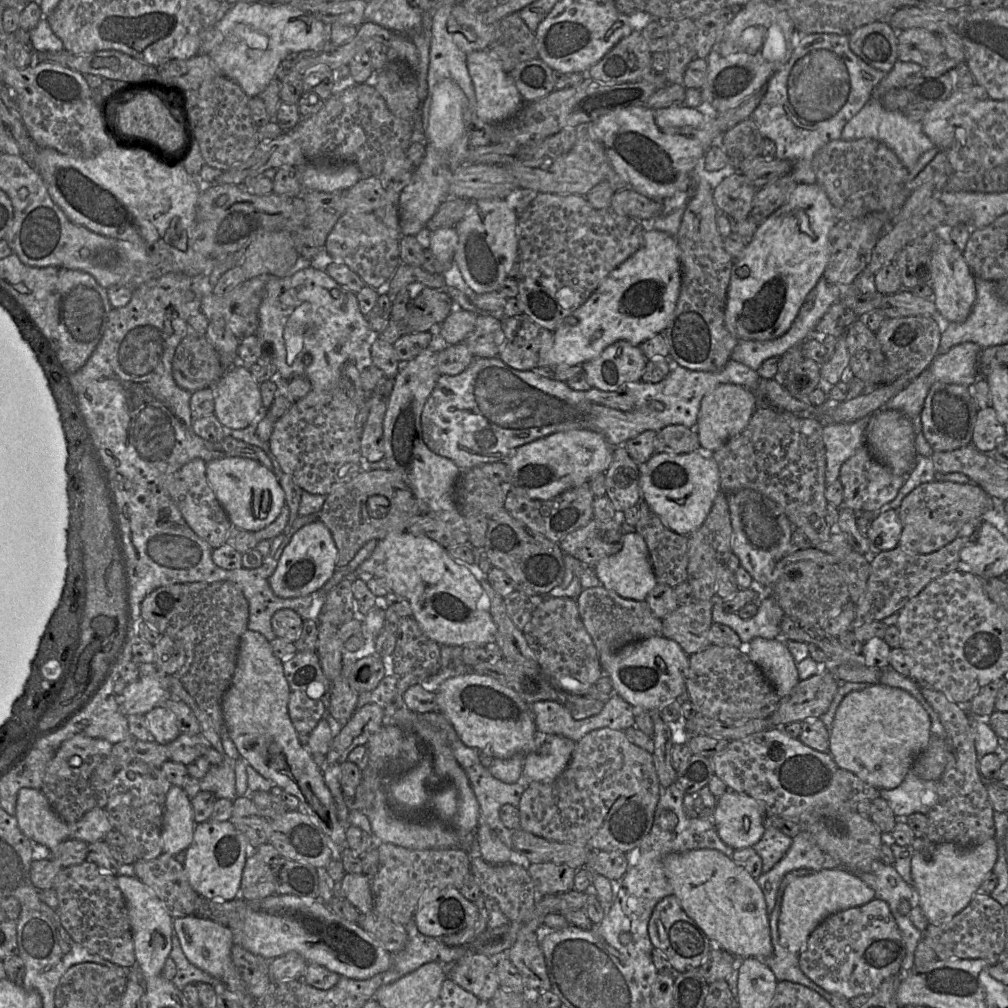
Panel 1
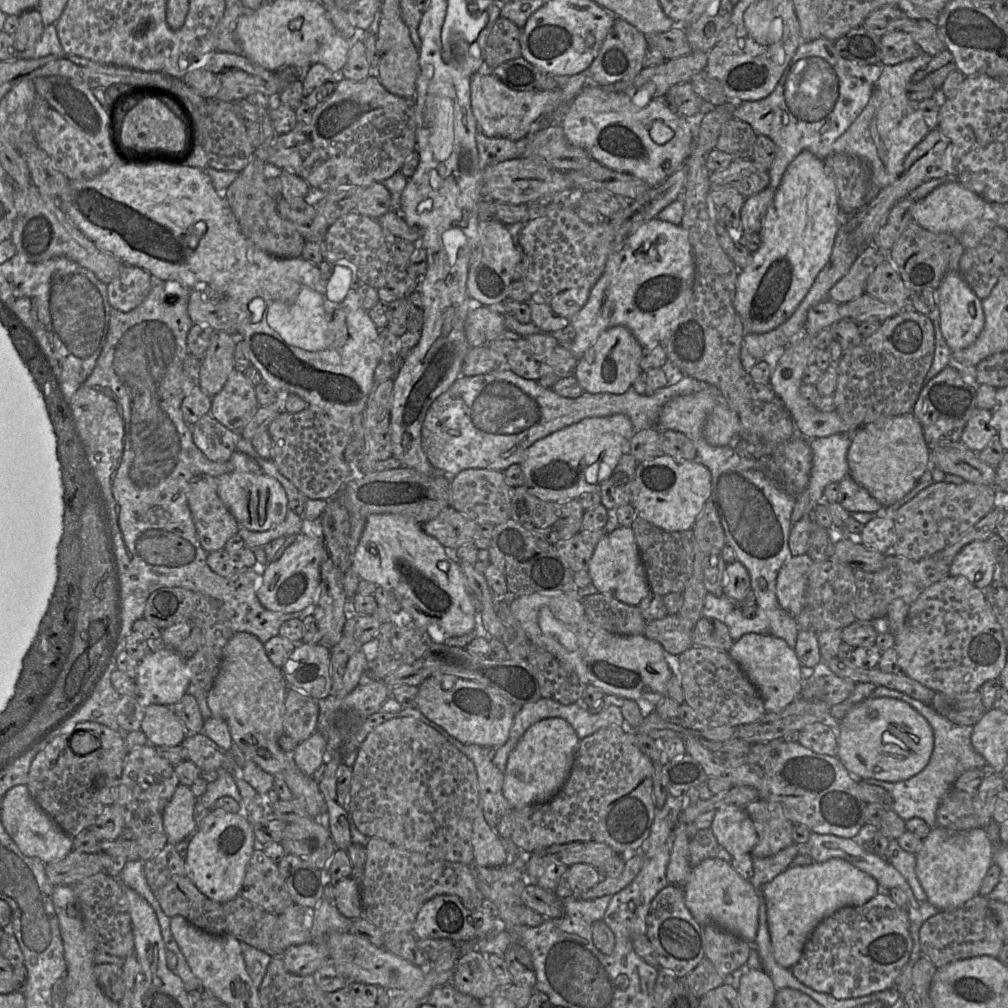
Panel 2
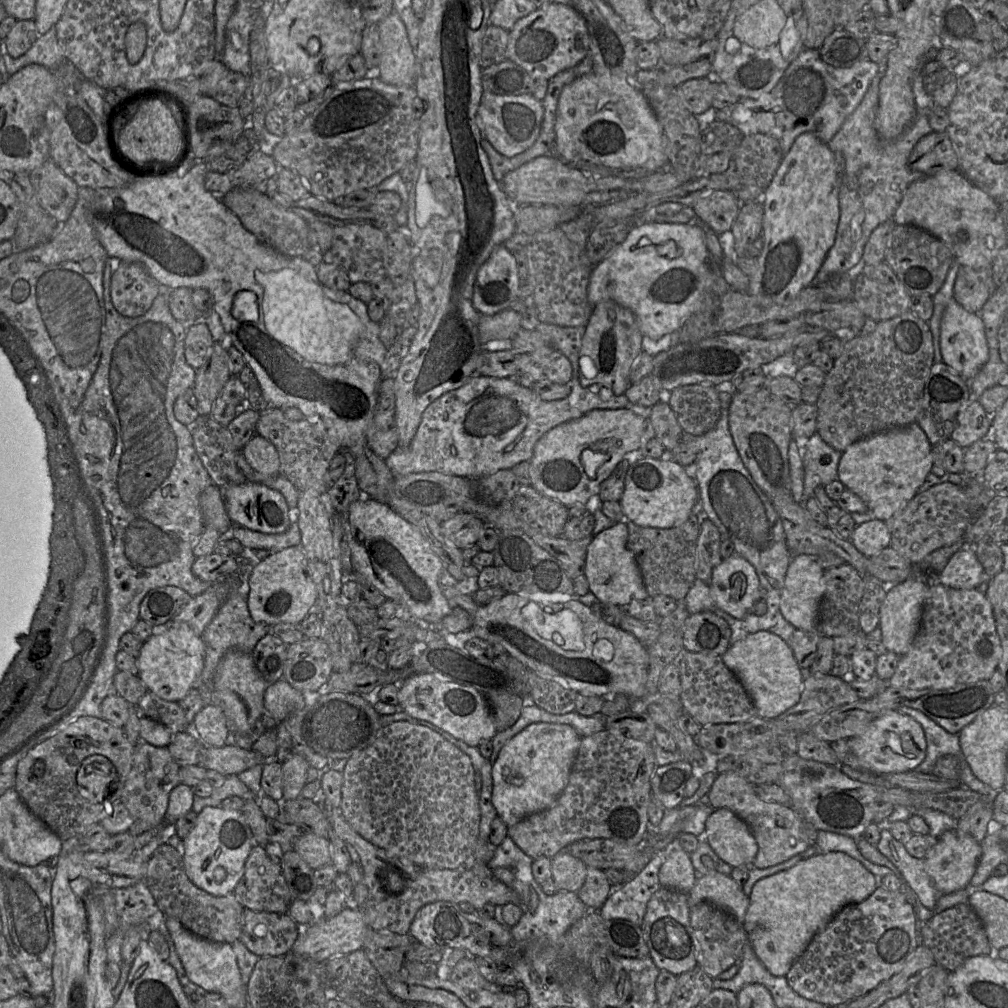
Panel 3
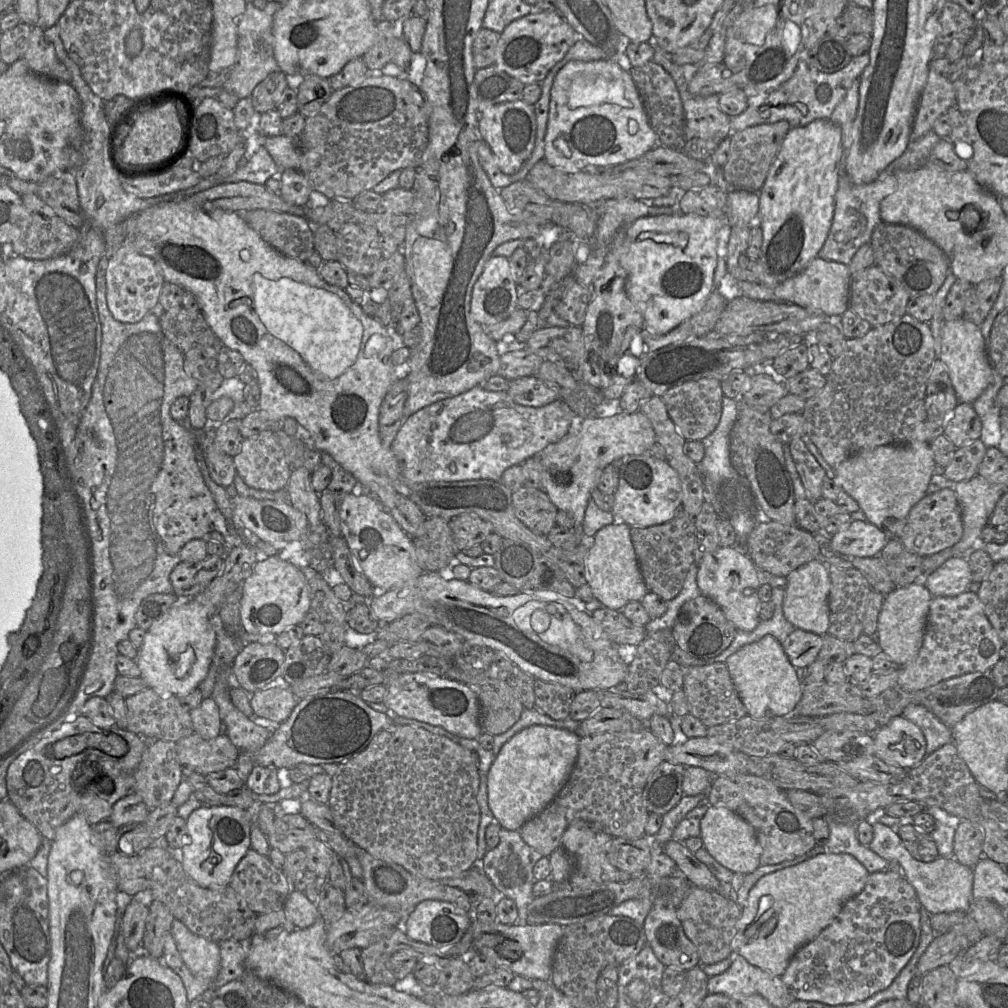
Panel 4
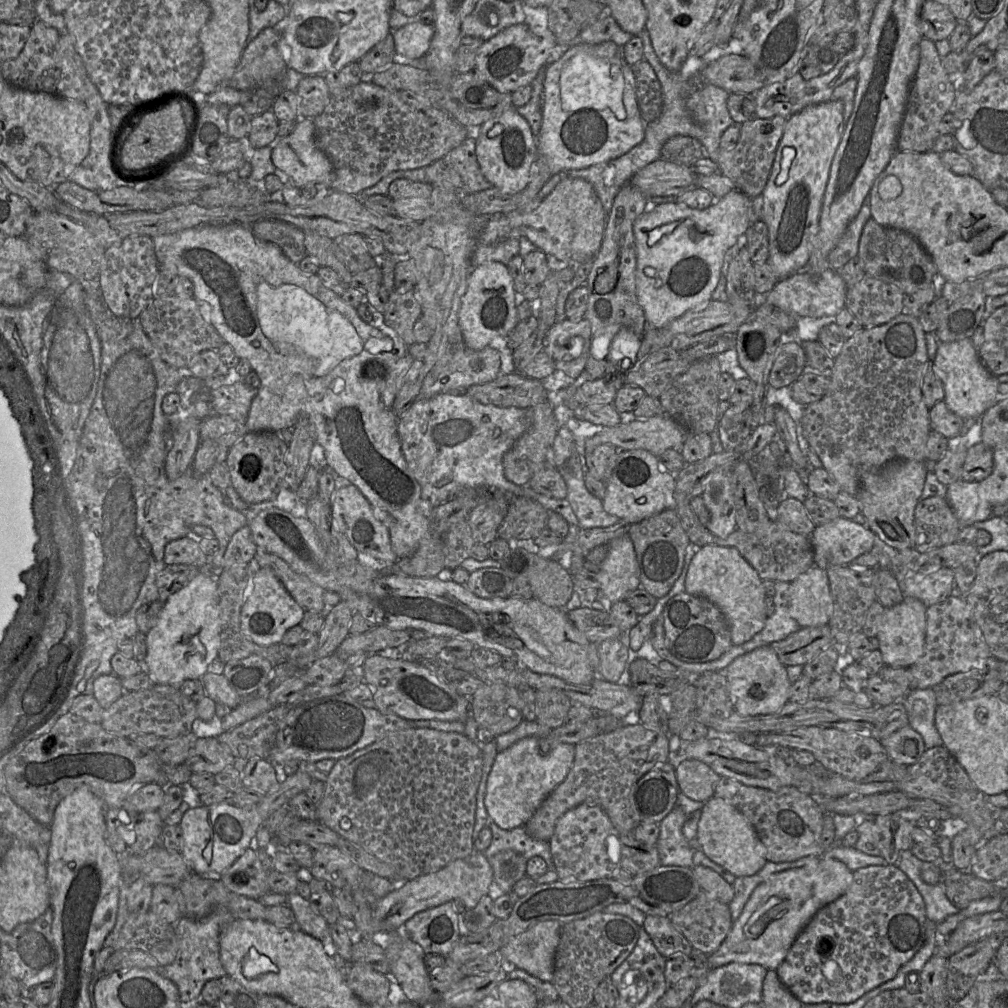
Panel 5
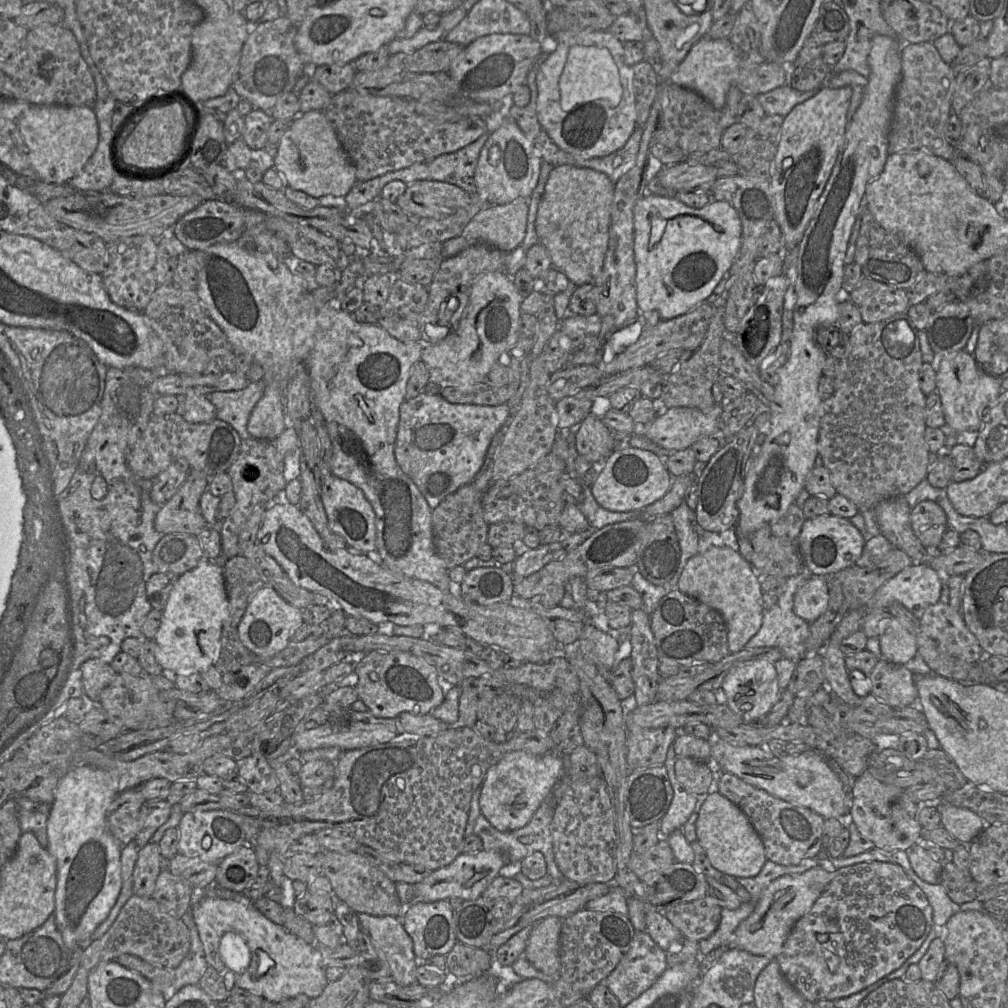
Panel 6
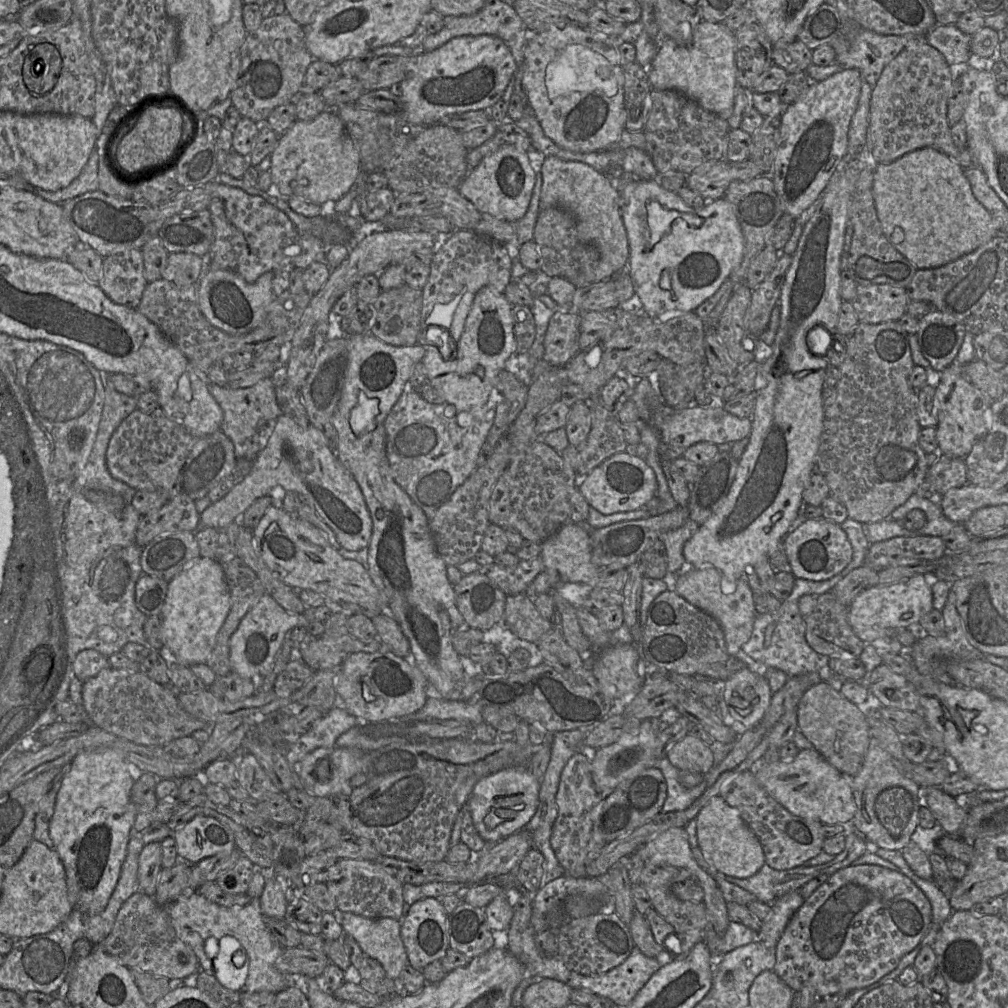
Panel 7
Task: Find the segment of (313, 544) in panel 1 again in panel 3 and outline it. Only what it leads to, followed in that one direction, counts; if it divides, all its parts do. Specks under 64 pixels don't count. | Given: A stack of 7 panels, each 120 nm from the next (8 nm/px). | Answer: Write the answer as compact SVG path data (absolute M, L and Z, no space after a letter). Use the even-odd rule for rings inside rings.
M301 545L271 553L258 562L248 578L248 608L255 622L271 627L278 623L301 623L315 609L316 586L310 576Z

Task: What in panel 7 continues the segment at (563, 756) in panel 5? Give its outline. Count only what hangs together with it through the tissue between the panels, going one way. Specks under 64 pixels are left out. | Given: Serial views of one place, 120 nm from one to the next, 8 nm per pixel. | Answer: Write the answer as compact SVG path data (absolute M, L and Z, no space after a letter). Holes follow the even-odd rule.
M527 766L504 768L481 778L468 799L473 825L481 838L493 844L524 829L537 811L539 790L540 781Z

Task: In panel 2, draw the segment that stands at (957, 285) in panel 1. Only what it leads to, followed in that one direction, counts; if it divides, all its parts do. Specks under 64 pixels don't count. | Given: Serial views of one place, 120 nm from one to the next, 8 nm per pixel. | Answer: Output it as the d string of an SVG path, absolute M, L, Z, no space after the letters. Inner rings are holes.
M948 271L937 290L942 335L952 352L964 349L977 339L984 327L982 300L970 289L959 271Z

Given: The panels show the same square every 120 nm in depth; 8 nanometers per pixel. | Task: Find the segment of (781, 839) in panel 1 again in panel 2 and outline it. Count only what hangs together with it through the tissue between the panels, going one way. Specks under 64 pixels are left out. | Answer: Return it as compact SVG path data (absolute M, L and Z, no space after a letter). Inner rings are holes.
M793 843L773 856L753 857L754 872L749 880L750 883L756 890L761 889L766 883L789 867L798 854L799 845Z

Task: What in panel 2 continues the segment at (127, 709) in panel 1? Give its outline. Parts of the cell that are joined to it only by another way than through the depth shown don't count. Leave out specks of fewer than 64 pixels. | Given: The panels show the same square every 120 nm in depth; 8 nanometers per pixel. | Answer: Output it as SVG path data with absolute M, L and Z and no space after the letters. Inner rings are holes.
M163 647L139 661L135 682L145 705L173 706L187 694L191 670L179 654Z

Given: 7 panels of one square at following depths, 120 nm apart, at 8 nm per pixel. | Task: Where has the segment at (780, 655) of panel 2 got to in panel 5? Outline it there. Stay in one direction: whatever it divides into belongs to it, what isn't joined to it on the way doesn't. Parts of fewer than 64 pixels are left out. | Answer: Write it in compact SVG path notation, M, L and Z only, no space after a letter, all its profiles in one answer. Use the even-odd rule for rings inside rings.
M769 646L759 647L734 659L725 669L727 687L734 710L744 716L767 715L779 711L789 701L792 683L786 666Z

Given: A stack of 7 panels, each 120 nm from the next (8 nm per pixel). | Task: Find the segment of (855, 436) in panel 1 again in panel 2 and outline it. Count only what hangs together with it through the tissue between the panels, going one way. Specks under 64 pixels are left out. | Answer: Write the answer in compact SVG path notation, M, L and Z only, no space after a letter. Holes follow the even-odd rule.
M836 433L825 437L816 437L809 439L812 450L812 467L809 482L806 488L796 497L791 524L795 524L804 515L811 514L813 519L813 510L817 504L823 503L825 487L832 482L840 482L849 475L849 466L847 462L847 452L852 441L853 433Z

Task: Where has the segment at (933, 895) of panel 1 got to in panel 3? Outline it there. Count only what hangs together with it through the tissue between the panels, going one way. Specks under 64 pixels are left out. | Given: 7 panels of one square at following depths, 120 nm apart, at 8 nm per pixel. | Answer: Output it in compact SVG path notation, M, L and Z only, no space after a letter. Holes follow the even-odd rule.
M957 830L946 831L933 842L925 857L926 871L933 885L942 895L954 893L969 887L981 854L981 843L973 837Z

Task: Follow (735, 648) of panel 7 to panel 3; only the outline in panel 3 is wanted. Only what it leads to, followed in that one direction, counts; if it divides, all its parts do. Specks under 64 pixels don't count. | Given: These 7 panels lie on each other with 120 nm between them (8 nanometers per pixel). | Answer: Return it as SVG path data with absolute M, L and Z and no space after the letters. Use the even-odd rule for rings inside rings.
M734 553L722 560L712 572L709 584L710 594L716 605L737 619L744 618L750 613L754 603L759 600L760 581L755 568L742 556Z

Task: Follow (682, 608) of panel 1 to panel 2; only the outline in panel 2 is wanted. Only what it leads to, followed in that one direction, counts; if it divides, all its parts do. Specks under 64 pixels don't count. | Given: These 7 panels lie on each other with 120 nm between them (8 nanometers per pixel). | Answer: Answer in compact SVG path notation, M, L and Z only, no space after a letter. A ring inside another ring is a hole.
M667 614L661 619L646 621L643 635L662 645L666 652L680 655L693 646L692 629L686 629L677 614Z

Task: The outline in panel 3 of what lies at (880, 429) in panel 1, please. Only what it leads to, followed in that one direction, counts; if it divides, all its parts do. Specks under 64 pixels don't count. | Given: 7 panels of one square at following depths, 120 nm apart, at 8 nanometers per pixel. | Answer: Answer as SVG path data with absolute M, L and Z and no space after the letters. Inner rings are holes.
M915 421L872 434L849 445L839 461L838 480L863 500L875 519L891 522L916 496L932 466L932 445Z

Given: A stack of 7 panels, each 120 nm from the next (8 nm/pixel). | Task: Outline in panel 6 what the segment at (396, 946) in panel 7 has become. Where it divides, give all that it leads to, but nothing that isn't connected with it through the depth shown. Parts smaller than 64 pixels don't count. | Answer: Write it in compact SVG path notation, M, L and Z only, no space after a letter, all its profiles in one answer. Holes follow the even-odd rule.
M358 913L357 916L360 931L367 933L375 949L383 953L394 982L402 987L414 984L419 961L413 951L412 939L404 930L401 919L365 913Z

